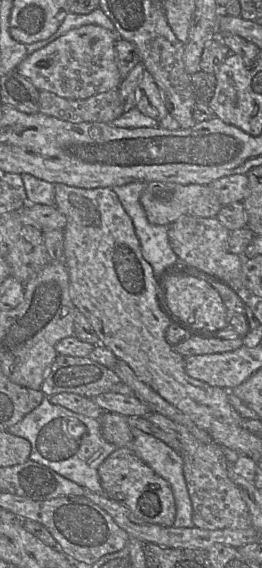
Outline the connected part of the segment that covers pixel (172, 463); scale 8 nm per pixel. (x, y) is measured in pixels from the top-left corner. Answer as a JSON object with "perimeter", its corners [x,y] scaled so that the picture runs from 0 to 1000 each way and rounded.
{"perimeter":[[[500,752],[508,766],[504,792],[653,856],[672,908],[660,926],[672,930],[740,928],[733,887],[698,833],[698,808],[649,785],[588,768]]]}

